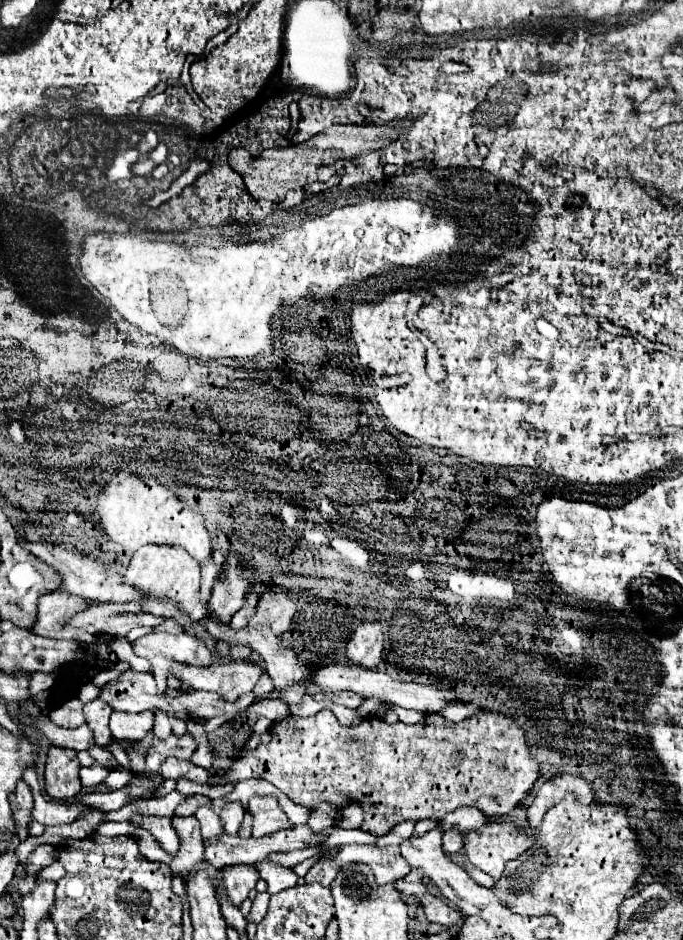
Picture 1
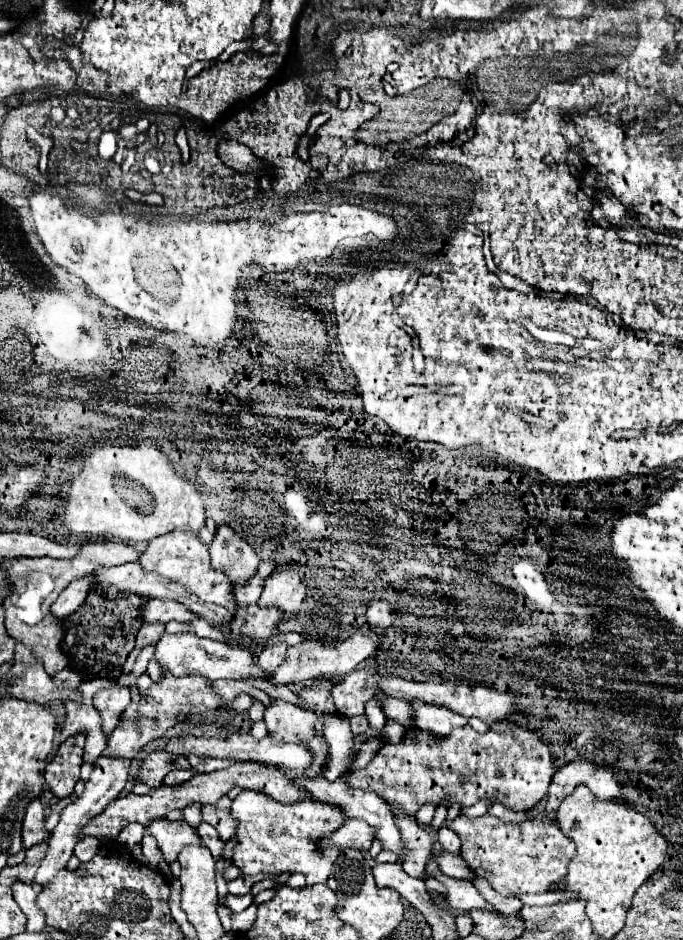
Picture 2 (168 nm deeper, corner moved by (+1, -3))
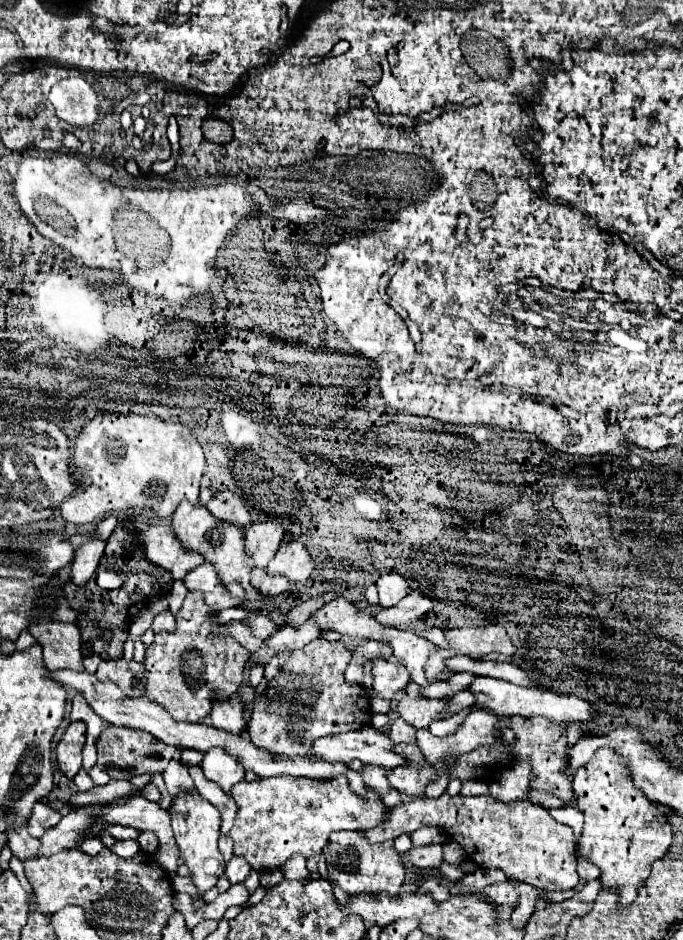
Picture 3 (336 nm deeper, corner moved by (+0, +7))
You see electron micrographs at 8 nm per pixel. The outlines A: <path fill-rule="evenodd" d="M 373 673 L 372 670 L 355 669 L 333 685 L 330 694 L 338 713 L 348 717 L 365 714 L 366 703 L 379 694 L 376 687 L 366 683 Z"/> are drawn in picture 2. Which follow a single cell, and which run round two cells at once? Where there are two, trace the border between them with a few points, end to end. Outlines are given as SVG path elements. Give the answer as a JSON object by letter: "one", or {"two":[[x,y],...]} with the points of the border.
{"A":"one"}

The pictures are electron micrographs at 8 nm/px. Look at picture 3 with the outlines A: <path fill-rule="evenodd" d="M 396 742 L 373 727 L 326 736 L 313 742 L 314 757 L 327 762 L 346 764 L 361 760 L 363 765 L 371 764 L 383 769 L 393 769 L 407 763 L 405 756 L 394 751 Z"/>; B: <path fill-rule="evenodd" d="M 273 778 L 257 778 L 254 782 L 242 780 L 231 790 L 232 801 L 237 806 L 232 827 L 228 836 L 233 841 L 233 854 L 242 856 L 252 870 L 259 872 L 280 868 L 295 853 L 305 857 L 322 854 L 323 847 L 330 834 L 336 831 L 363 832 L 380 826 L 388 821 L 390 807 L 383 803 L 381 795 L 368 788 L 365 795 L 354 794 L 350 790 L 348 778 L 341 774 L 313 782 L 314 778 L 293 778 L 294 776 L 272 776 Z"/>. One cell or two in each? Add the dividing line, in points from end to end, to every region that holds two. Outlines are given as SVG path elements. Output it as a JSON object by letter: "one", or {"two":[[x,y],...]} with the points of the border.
{"A":"one","B":"one"}

